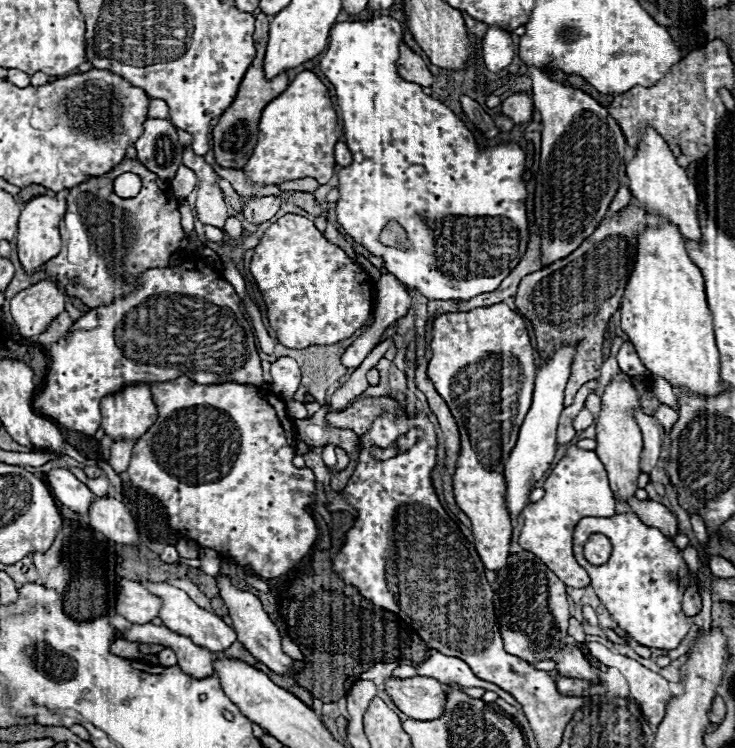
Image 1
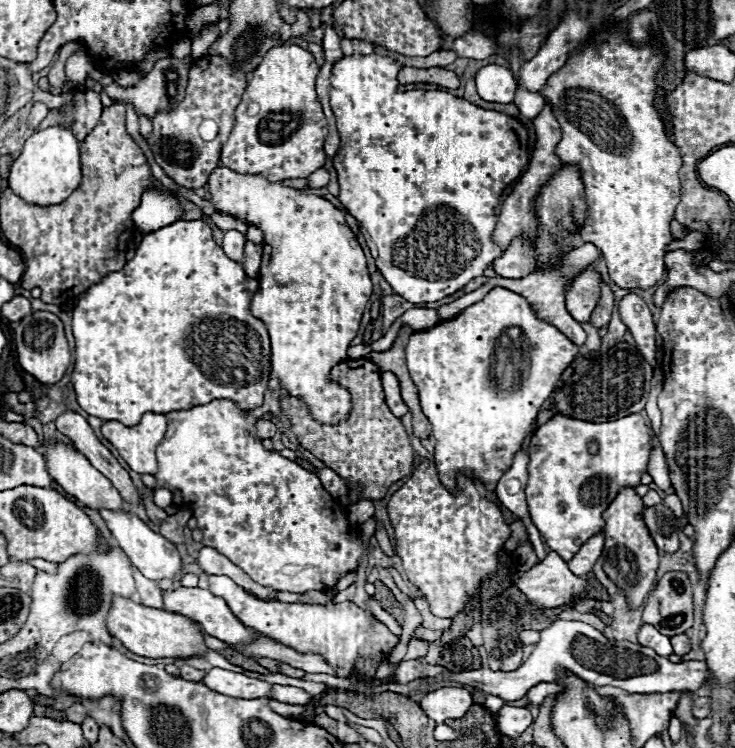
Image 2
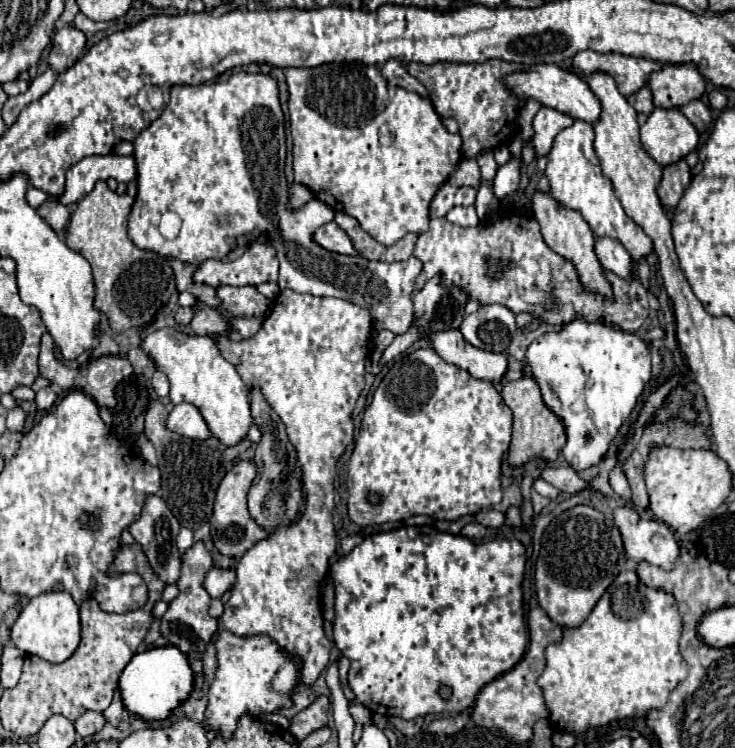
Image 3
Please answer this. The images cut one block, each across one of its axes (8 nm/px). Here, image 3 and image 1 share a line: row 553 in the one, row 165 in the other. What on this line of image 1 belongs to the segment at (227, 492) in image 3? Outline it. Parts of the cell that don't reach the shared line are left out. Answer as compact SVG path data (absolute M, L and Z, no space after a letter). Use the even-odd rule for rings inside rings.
M260 12L256 16L256 32L254 32L256 58L254 58L252 66L248 68L232 106L228 106L228 110L224 110L224 114L220 116L220 120L218 120L218 124L216 124L214 132L212 132L214 134L214 156L216 156L216 162L222 168L238 168L238 170L242 170L246 166L246 162L250 160L250 156L252 156L252 152L256 148L258 122L260 122L262 110L266 108L268 102L278 98L288 88L288 76L276 76L272 82L268 82L264 78L262 60L264 60L264 52L266 52L266 44L268 44L268 26L270 26L270 18Z

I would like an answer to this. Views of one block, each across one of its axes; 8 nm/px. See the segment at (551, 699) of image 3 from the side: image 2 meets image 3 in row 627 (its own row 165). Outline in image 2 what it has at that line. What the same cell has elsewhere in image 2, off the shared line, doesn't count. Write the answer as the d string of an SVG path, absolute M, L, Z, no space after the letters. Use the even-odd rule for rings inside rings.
M602 26L576 48L576 54L568 58L566 66L548 78L542 90L542 96L552 104L554 116L562 126L562 140L556 146L556 154L562 164L576 164L584 182L588 220L578 236L582 242L598 246L614 284L628 290L646 290L662 280L666 270L666 246L674 240L670 234L670 222L674 220L674 208L680 202L678 170L682 158L678 148L668 140L660 114L652 106L656 96L656 74L664 60L666 56L662 54L658 40L638 48L624 40L620 26Z

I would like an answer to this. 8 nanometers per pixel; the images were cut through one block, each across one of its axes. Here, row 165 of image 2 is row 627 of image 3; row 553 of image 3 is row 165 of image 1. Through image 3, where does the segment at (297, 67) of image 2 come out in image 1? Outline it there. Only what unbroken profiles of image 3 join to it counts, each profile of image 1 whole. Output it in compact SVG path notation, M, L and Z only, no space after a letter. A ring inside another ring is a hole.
M300 72L286 88L284 94L280 94L276 100L272 100L260 120L260 132L258 132L258 144L254 148L252 158L248 160L244 172L250 180L260 184L278 184L282 180L296 180L312 176L320 184L326 184L334 174L334 144L342 136L342 126L338 124L338 114L332 106L332 100L328 96L328 88L320 82L320 78L312 72Z

